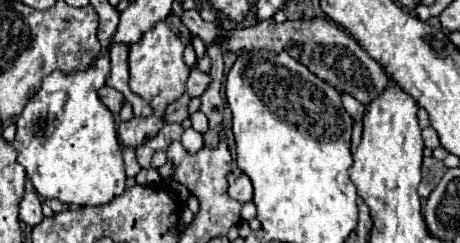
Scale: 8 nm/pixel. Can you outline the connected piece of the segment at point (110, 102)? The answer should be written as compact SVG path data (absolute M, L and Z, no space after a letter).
M104 86L104 88L100 88L100 98L102 98L102 102L108 106L108 110L110 112L114 112L114 114L118 114L120 112L120 108L122 108L122 104L124 104L124 94L122 92L118 92L118 90L114 90L114 88L110 88L110 86Z

